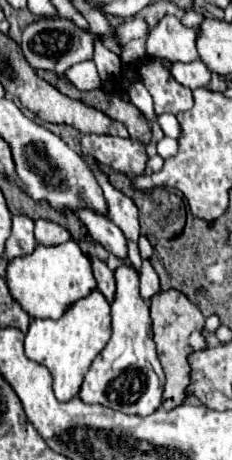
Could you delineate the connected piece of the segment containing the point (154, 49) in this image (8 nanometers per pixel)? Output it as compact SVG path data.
M164 17L148 37L146 47L150 57L166 57L170 61L192 63L198 61L200 55L196 51L196 31L182 27L176 17Z

